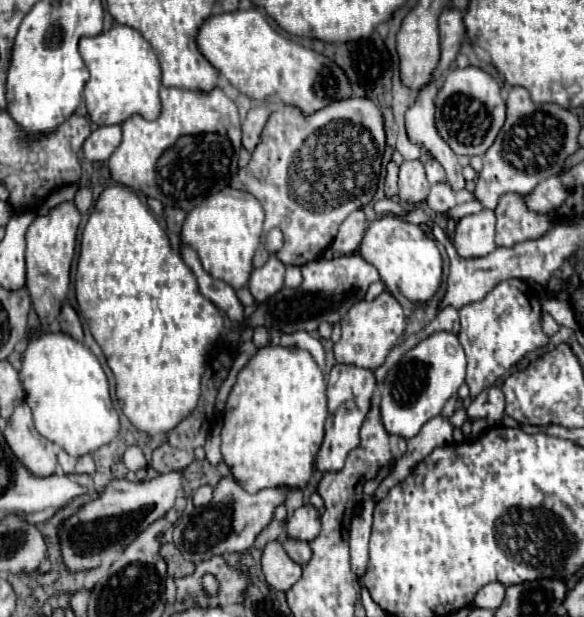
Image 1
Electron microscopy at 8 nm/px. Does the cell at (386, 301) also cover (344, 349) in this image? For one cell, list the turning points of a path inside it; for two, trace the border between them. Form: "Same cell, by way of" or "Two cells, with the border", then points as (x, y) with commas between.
Same cell, by way of (352, 340), (345, 345)

